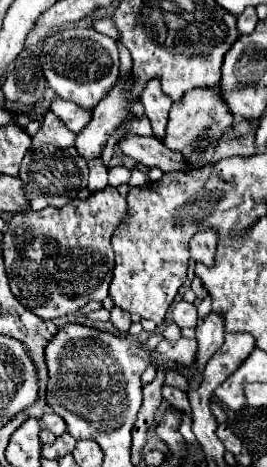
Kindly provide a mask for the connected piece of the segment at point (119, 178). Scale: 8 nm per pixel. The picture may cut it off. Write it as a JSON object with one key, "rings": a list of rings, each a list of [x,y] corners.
{"rings":[[[117,165],[117,167],[109,169],[109,185],[113,185],[113,187],[119,187],[119,185],[127,183],[129,177],[131,177],[131,171],[123,165]]]}

